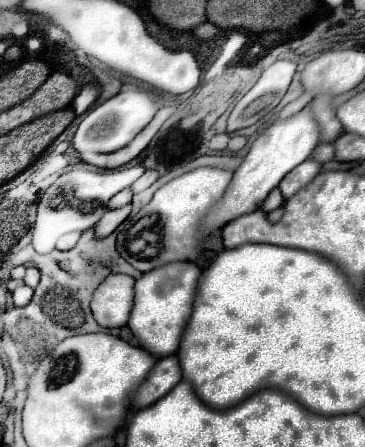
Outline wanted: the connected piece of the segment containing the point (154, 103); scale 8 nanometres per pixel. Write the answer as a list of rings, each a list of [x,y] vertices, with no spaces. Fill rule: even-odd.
[[[129,89],[121,91],[115,97],[107,99],[99,107],[87,111],[83,121],[79,123],[79,129],[73,137],[73,147],[83,153],[83,151],[93,151],[93,153],[113,153],[121,147],[125,147],[143,127],[153,119],[161,103],[153,97],[153,93],[143,91],[143,89]]]

